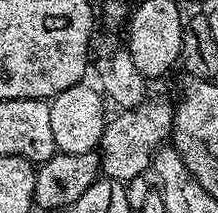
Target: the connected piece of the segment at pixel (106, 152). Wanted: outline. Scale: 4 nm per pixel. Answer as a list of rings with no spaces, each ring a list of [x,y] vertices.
[[[146,98],[139,104],[118,111],[118,116],[108,121],[102,130],[99,145],[99,168],[108,179],[128,182],[137,176],[145,176],[150,171],[153,155],[172,137],[172,103],[165,100]]]

